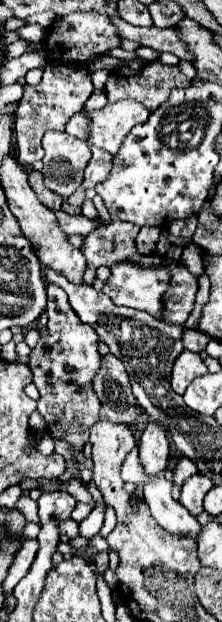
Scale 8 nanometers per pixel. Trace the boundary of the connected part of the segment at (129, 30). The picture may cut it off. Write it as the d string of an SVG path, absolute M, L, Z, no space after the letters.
M109 16L109 20L111 20L111 24L115 24L115 28L119 28L119 36L129 38L129 40L141 44L141 46L149 46L149 48L153 48L157 52L171 52L171 54L179 56L181 60L193 62L191 52L177 38L177 30L175 28L157 28L157 26L137 28L137 26L127 24L119 16Z

